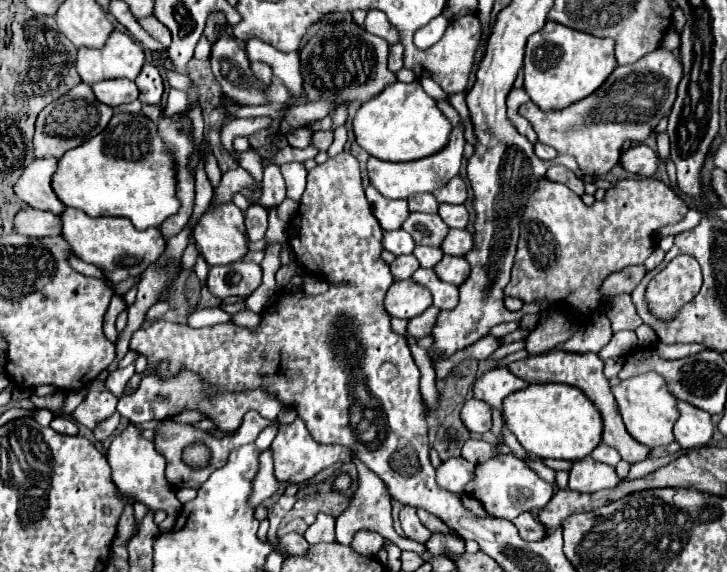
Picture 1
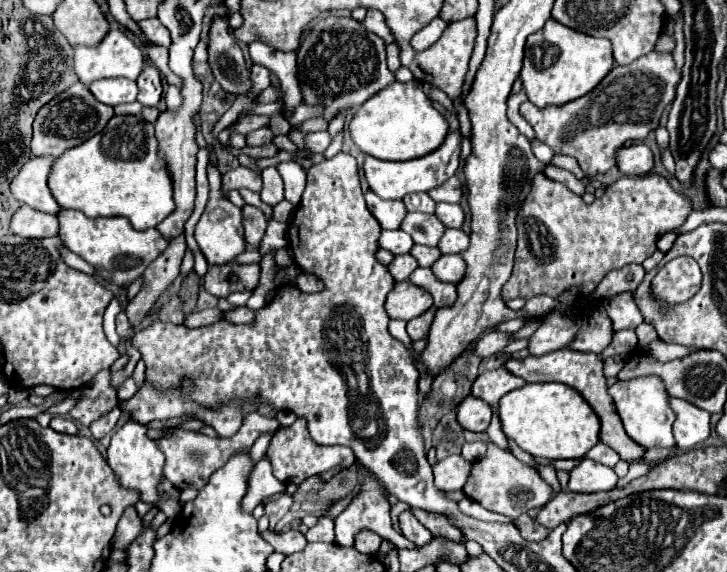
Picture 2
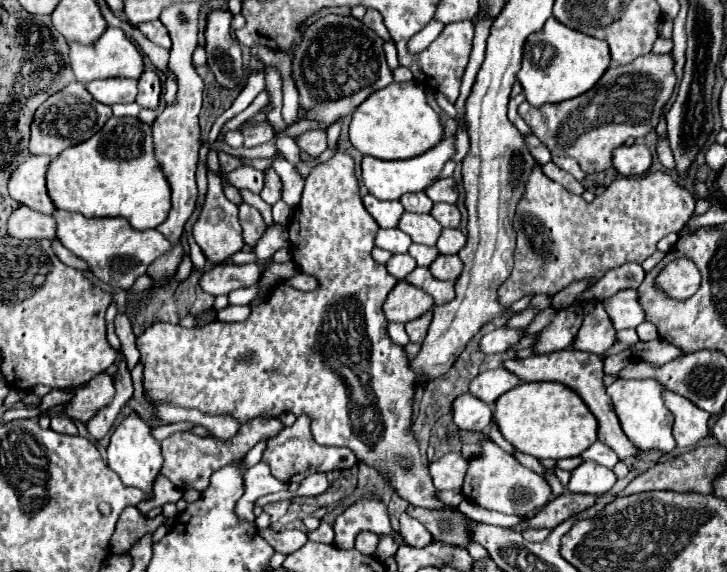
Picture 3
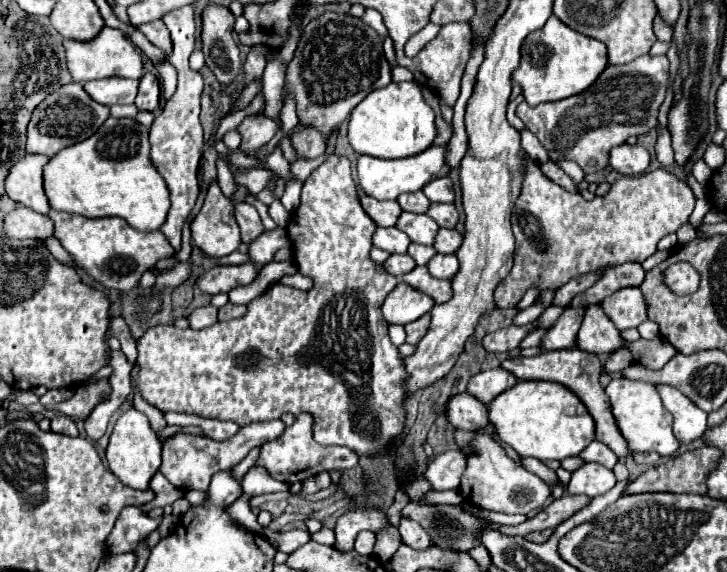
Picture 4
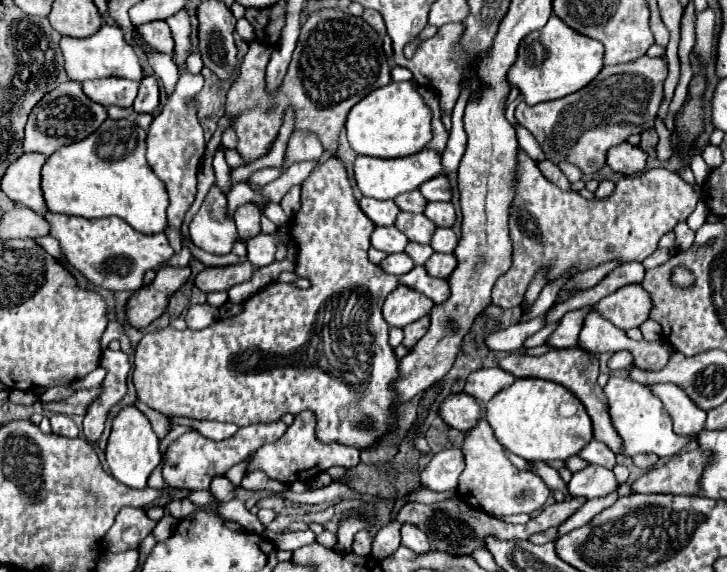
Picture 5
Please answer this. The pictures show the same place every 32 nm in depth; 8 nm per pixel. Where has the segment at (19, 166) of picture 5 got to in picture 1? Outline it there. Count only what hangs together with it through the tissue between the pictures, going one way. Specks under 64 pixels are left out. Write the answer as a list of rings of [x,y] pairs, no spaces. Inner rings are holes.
[[[36,158],[30,166],[24,168],[22,176],[14,184],[18,198],[38,210],[48,210],[54,214],[64,212],[64,204],[60,204],[58,196],[52,190],[52,176],[56,168],[56,158]]]

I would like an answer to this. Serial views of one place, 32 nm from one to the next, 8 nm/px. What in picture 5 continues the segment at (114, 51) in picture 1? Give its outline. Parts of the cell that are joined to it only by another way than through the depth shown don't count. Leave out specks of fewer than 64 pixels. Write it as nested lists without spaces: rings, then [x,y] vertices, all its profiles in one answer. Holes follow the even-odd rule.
[[[104,24],[94,36],[90,38],[68,38],[64,36],[60,40],[60,48],[64,52],[64,68],[70,76],[70,80],[82,82],[82,80],[94,80],[94,78],[106,78],[106,76],[118,76],[118,78],[128,78],[140,82],[144,78],[142,66],[138,60],[138,54],[134,48],[124,40],[124,34],[116,26]]]

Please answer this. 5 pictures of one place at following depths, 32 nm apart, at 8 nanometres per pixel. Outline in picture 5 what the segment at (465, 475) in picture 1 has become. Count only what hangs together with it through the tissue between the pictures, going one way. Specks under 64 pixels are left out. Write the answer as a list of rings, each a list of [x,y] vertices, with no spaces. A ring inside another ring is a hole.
[[[460,448],[442,450],[432,456],[424,472],[420,474],[420,482],[434,490],[434,492],[446,492],[458,488],[458,476],[464,470],[464,454]]]

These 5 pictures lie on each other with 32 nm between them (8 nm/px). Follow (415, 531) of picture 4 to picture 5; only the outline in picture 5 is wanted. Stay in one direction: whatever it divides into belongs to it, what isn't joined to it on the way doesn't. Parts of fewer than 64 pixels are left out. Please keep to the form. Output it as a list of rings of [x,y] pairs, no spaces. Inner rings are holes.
[[[402,524],[402,546],[422,554],[422,552],[428,552],[430,550],[430,544],[428,544],[428,536],[424,536],[424,532],[416,526],[416,524]]]

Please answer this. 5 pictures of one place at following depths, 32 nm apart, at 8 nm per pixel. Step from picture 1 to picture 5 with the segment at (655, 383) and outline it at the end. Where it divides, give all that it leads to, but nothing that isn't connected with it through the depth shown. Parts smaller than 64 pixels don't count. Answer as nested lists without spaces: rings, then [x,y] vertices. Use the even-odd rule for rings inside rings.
[[[612,376],[604,388],[604,394],[608,396],[610,416],[616,432],[624,440],[624,456],[634,456],[638,452],[654,452],[658,456],[674,456],[678,454],[690,440],[684,436],[676,436],[672,432],[672,420],[668,412],[664,410],[660,398],[652,394],[648,384],[634,382],[630,378],[618,378]]]

